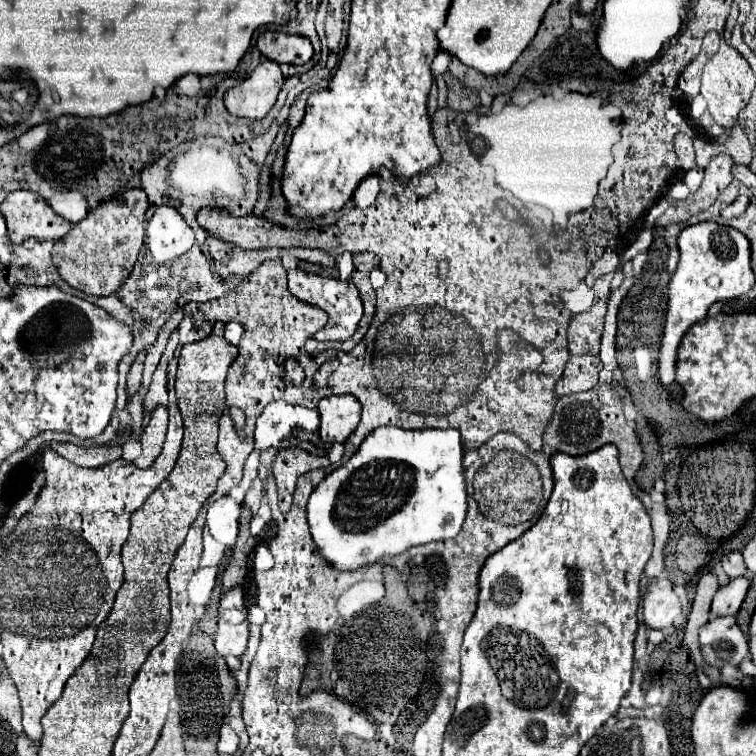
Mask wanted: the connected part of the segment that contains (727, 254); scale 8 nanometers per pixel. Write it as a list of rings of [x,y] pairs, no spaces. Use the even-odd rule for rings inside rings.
[[[719,223],[689,225],[679,235],[679,249],[681,249],[681,259],[677,271],[669,281],[667,313],[663,325],[665,335],[661,341],[661,383],[665,383],[665,387],[675,381],[677,349],[689,327],[703,321],[713,303],[741,297],[755,285],[755,277],[751,269],[751,251],[747,249],[739,251],[739,243],[731,243],[731,227]],[[711,277],[719,281],[711,285],[709,283]]]

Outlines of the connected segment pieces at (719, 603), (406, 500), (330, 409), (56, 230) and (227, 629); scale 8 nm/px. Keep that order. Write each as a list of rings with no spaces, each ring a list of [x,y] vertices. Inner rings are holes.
[[[737,577],[737,579],[729,581],[725,587],[719,587],[719,591],[715,593],[713,605],[711,605],[711,615],[713,617],[737,615],[743,599],[747,595],[747,589],[749,589],[749,579],[745,579],[745,577]]]
[[[393,425],[379,427],[379,429],[371,431],[369,437],[365,437],[365,441],[357,449],[357,453],[343,467],[337,467],[335,471],[331,471],[313,489],[309,503],[307,503],[307,523],[309,523],[311,539],[319,551],[319,555],[327,561],[327,565],[331,565],[337,571],[355,571],[355,569],[379,563],[383,557],[395,557],[395,555],[399,555],[399,553],[403,553],[415,545],[453,539],[461,531],[461,525],[463,525],[465,513],[467,513],[467,491],[465,491],[465,475],[463,473],[465,473],[463,443],[461,443],[461,435],[457,429],[417,429],[417,431],[411,431],[411,429],[399,429]]]
[[[335,395],[319,401],[319,435],[329,443],[343,443],[359,425],[361,403],[353,395]]]
[[[33,191],[9,193],[1,203],[1,215],[7,221],[11,243],[17,245],[31,237],[37,241],[59,241],[73,227]]]
[[[239,587],[227,591],[219,605],[219,625],[215,633],[215,647],[221,655],[241,657],[247,649],[249,621],[247,607],[243,601],[243,591]],[[239,627],[243,627],[239,631]]]

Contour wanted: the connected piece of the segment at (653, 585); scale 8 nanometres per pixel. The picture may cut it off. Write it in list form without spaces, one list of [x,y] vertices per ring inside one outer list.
[[[655,577],[647,585],[647,593],[643,595],[643,615],[645,623],[651,629],[667,629],[675,623],[681,613],[679,597],[673,593],[673,585],[669,579]]]

